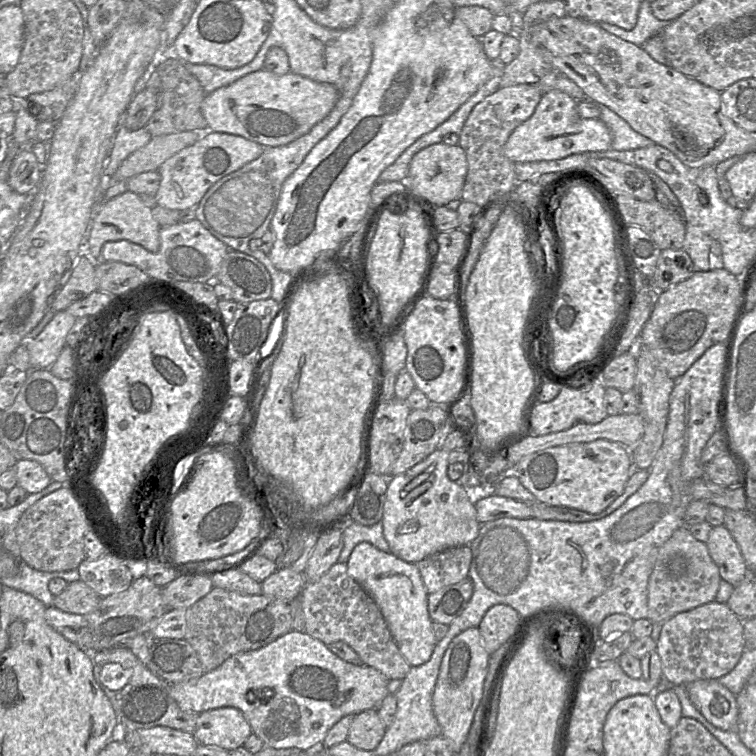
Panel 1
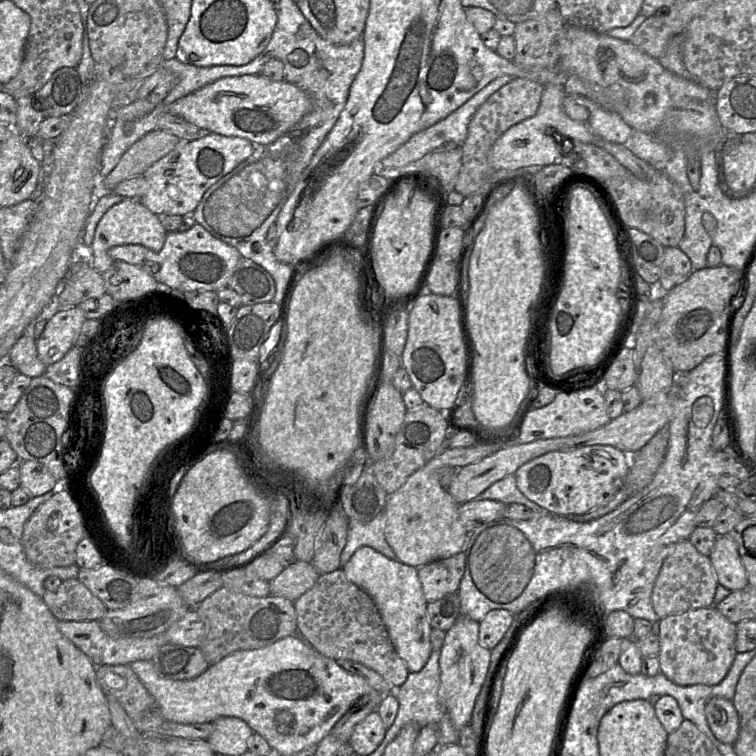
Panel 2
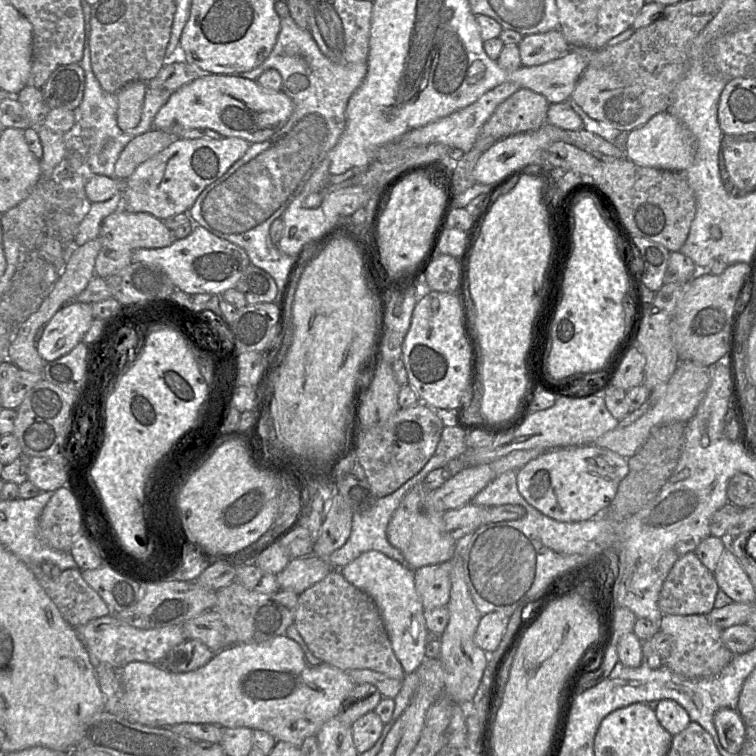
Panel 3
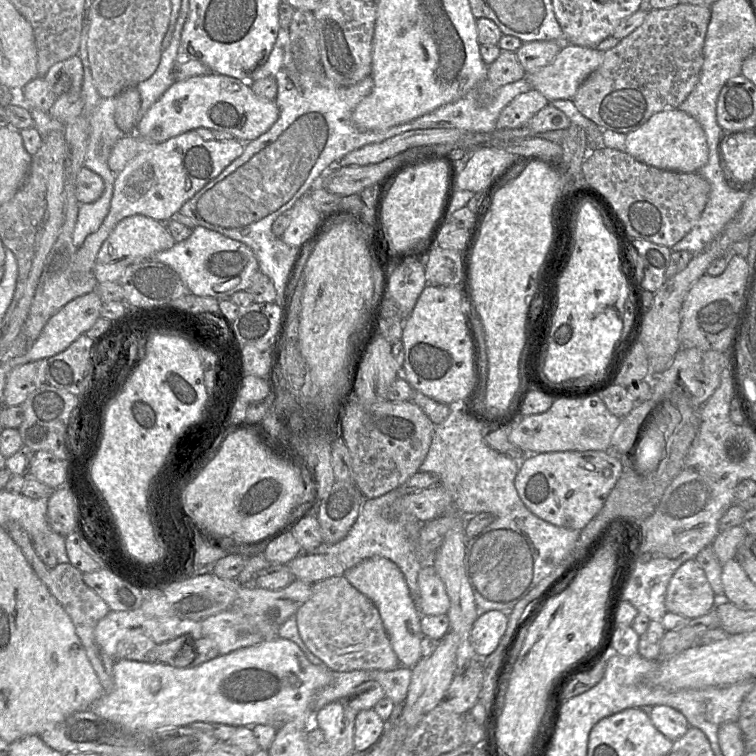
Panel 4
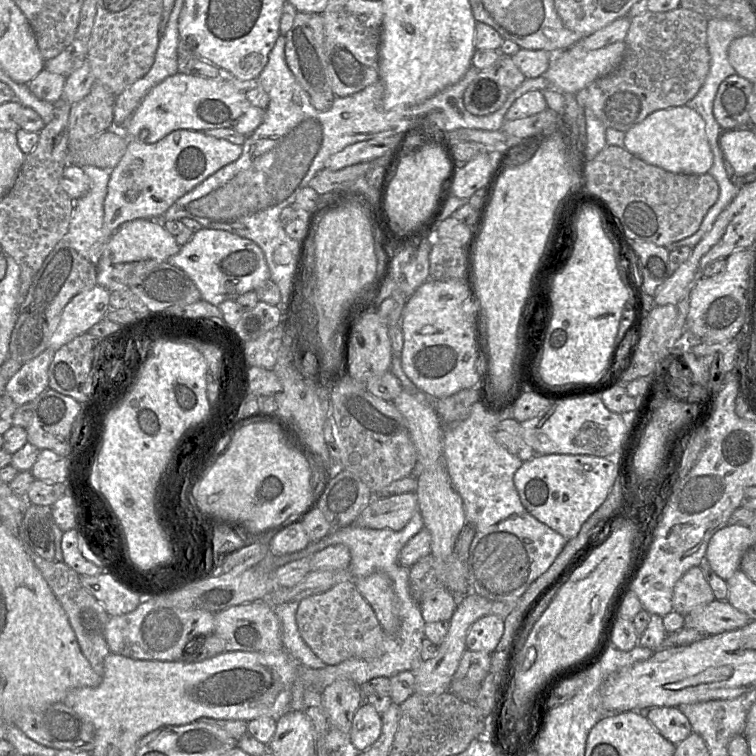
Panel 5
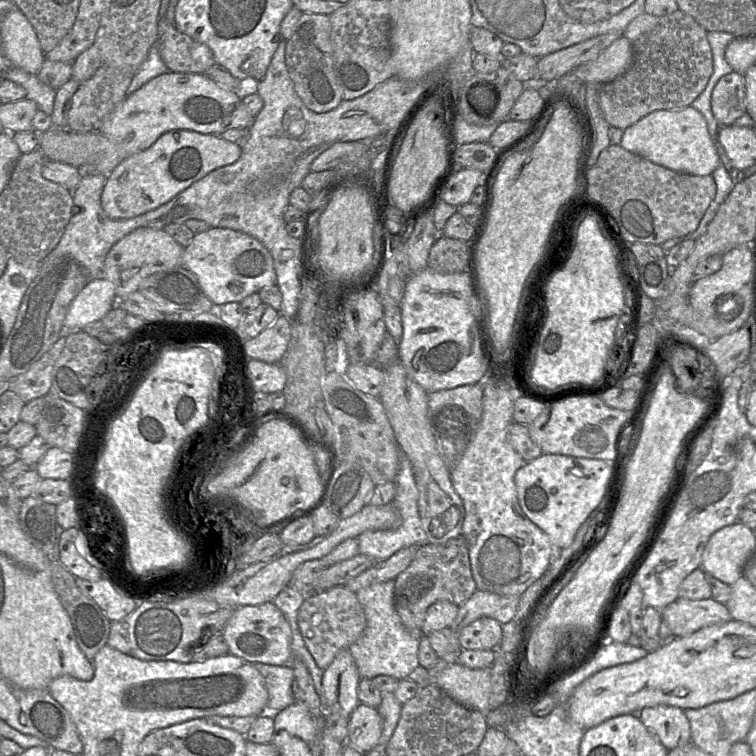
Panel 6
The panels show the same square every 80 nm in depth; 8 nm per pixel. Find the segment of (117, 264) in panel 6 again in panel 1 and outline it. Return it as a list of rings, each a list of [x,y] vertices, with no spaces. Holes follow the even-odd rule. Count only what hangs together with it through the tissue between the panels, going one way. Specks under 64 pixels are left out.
[[[126,191],[106,202],[94,221],[89,238],[95,269],[99,263],[104,262],[101,258],[102,247],[110,241],[127,240],[152,253],[157,252],[160,247],[160,229],[161,226],[155,220],[152,209],[142,202],[137,194]]]

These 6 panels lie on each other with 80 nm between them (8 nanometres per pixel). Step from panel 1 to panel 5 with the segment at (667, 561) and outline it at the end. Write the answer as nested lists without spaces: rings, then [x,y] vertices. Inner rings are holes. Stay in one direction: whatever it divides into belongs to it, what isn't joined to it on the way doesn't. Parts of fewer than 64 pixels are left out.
[[[699,566],[691,567],[675,584],[673,590],[673,611],[687,615],[698,607],[715,599],[712,588]]]

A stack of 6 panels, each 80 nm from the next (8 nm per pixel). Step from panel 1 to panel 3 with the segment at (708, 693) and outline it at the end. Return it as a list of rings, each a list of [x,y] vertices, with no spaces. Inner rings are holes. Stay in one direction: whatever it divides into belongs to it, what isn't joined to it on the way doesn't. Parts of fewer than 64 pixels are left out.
[[[721,708],[714,715],[714,725],[722,746],[739,754],[745,739],[745,725],[737,710]]]

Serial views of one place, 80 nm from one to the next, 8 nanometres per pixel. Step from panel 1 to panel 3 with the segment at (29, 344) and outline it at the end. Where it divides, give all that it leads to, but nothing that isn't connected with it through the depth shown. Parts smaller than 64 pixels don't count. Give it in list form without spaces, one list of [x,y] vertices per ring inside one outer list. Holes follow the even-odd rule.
[[[70,301],[46,323],[36,344],[38,354],[50,362],[71,351],[91,326],[92,307],[89,303]]]

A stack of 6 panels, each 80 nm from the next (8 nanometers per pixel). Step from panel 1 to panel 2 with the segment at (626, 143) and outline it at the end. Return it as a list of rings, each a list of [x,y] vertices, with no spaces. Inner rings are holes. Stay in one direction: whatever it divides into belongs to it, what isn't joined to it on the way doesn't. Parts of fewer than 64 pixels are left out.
[[[573,97],[589,110],[588,126],[598,138],[615,144],[625,144],[633,133],[619,114],[608,111],[586,97]]]

